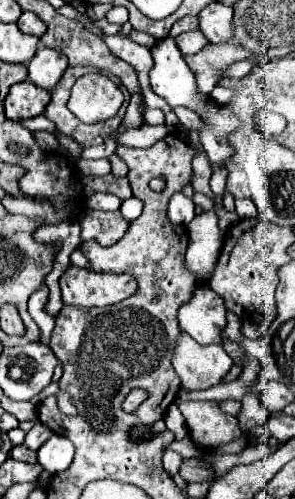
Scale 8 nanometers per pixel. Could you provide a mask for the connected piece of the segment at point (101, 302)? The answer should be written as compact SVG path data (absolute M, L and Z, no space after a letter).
M69 265L59 277L63 305L73 307L105 307L115 305L135 293L137 283L131 275L95 273Z

